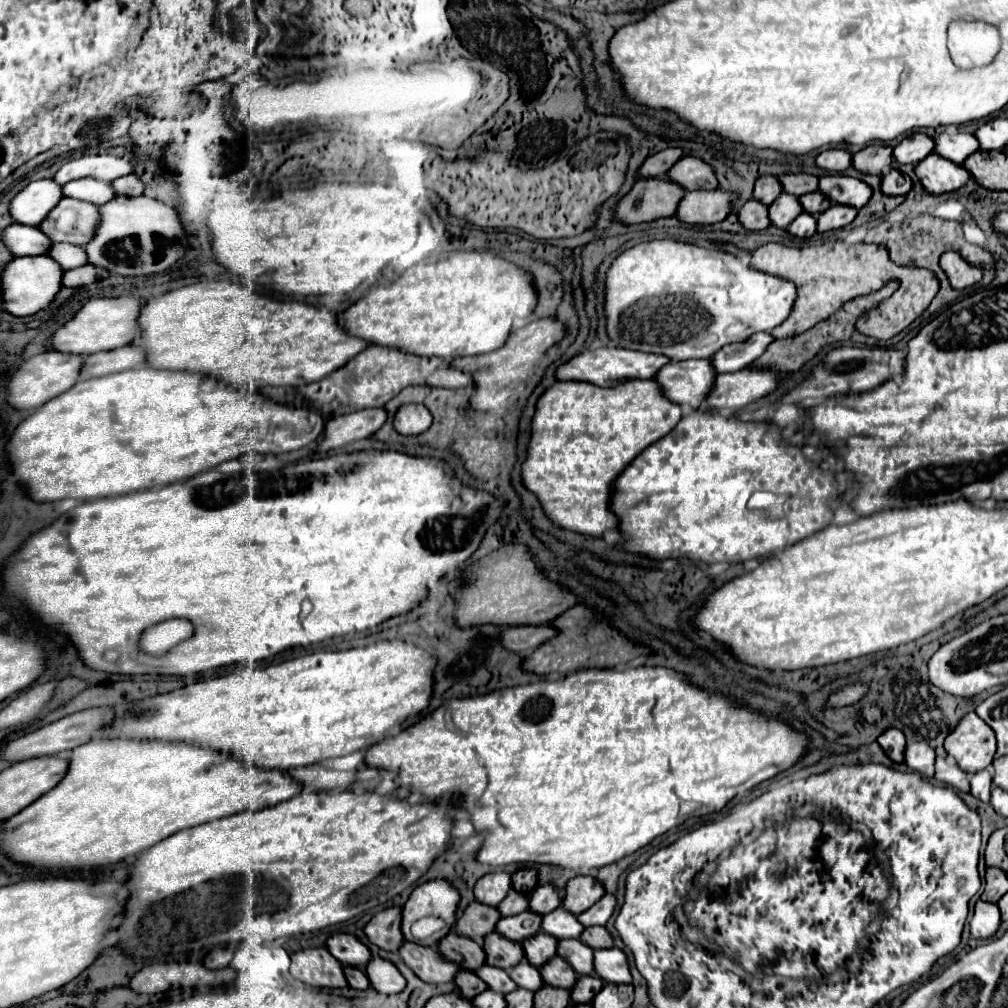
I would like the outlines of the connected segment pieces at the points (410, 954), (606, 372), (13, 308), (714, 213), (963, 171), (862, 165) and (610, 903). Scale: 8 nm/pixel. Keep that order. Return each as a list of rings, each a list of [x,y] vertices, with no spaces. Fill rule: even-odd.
[[[404,941],[398,953],[406,961],[406,965],[412,967],[416,975],[428,983],[452,981],[460,971],[460,965],[456,965],[456,961],[448,961],[438,951],[438,947],[424,947],[418,943]]]
[[[604,347],[604,349],[586,349],[580,355],[572,357],[568,363],[560,365],[556,371],[556,377],[562,381],[576,379],[576,381],[588,381],[600,387],[612,387],[618,381],[628,381],[628,379],[654,379],[654,375],[668,365],[670,359],[664,355],[656,353],[640,353],[632,349],[622,349],[622,347]]]
[[[50,255],[36,257],[14,257],[4,269],[2,287],[4,287],[4,309],[8,309],[16,317],[28,317],[48,307],[56,293],[62,287],[62,267]]]
[[[724,189],[690,191],[684,195],[684,201],[680,201],[676,215],[678,219],[690,225],[718,223],[730,215],[736,199],[738,199],[736,193]]]
[[[932,153],[918,163],[916,175],[920,177],[924,189],[934,195],[956,191],[970,181],[970,173],[964,165],[948,161],[938,153]]]
[[[876,143],[870,145],[858,153],[854,153],[854,167],[872,175],[882,175],[886,171],[886,167],[892,165],[894,155],[892,155],[892,147],[884,145],[884,143]]]
[[[608,893],[596,905],[592,905],[588,911],[580,913],[578,919],[580,919],[580,923],[584,923],[584,927],[606,925],[606,921],[612,917],[614,909],[616,909],[616,895]]]

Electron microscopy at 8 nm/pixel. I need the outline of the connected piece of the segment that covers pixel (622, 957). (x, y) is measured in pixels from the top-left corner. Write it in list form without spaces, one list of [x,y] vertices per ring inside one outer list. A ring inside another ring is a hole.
[[[618,947],[596,949],[594,969],[598,977],[604,977],[606,983],[632,983],[628,955]]]

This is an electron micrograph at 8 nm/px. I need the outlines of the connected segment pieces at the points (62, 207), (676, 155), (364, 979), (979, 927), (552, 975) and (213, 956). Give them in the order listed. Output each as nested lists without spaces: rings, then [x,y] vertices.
[[[64,197],[40,223],[40,229],[54,243],[86,245],[96,235],[98,223],[100,223],[98,205]]]
[[[670,147],[670,149],[664,149],[664,151],[648,157],[646,163],[640,167],[640,177],[660,177],[660,175],[666,175],[670,171],[670,167],[676,161],[680,161],[682,155],[684,155],[684,149]]]
[[[348,965],[346,977],[348,977],[348,985],[354,989],[368,989],[370,987],[370,979],[362,967],[350,967]]]
[[[978,901],[974,905],[974,915],[972,915],[972,921],[970,921],[970,933],[972,937],[976,939],[988,939],[996,933],[1000,925],[1000,911],[994,903],[988,903],[988,901]]]
[[[554,957],[546,965],[542,965],[542,973],[544,973],[546,985],[564,987],[564,989],[572,989],[576,985],[576,977],[578,977],[576,971],[572,969],[572,965],[568,965],[568,961],[564,961],[562,957]]]
[[[214,947],[204,957],[204,965],[208,969],[222,969],[222,967],[228,967],[230,959],[232,959],[232,949],[228,949],[228,947]]]

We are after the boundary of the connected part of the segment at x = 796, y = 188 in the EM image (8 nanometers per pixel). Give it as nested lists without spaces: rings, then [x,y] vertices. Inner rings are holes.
[[[784,173],[780,177],[780,183],[782,183],[786,193],[798,195],[798,197],[808,193],[808,191],[816,191],[818,189],[818,177],[816,175],[808,175],[808,173],[794,173],[794,175]]]

